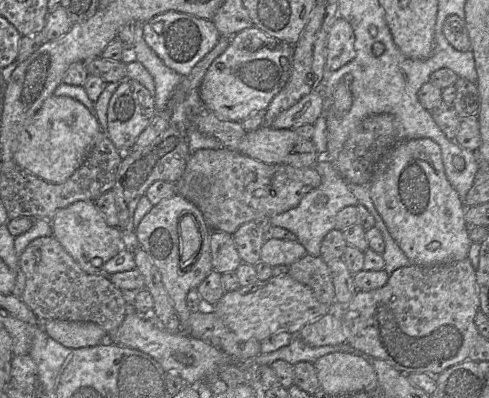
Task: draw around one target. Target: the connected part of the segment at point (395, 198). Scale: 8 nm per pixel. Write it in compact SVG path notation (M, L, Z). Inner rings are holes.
M402 140L378 161L369 185L376 210L412 264L429 266L468 258L472 241L464 219L465 206L446 178L435 141Z

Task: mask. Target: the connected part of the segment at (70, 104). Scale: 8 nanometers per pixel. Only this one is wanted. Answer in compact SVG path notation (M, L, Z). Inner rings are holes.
M51 95L19 133L13 161L43 181L64 183L83 164L99 132L96 117L83 104L67 96Z

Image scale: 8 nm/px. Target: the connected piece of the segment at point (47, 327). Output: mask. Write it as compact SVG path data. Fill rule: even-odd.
M40 321L42 329L47 335L67 348L77 349L97 346L107 337L106 331L93 322Z

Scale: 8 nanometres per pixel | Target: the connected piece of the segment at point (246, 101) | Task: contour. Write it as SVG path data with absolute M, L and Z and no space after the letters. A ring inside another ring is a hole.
M256 27L234 35L226 50L206 71L199 86L203 103L218 118L242 122L255 112L264 112L283 89L292 72L294 46L268 36Z

